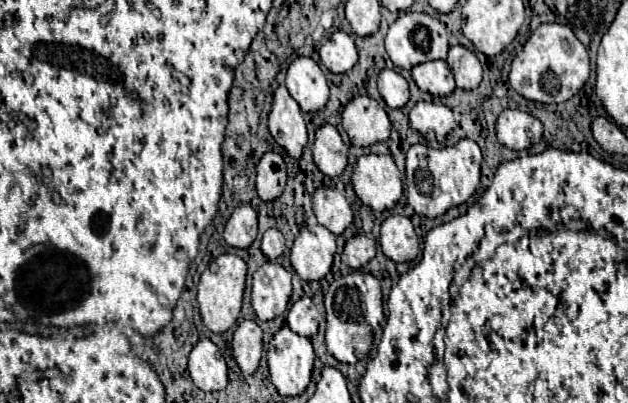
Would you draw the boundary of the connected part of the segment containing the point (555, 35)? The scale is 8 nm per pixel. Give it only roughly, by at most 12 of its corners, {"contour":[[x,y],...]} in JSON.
{"contour":[[541,23],[511,63],[525,99],[561,103],[589,79],[589,55],[561,23]]}

